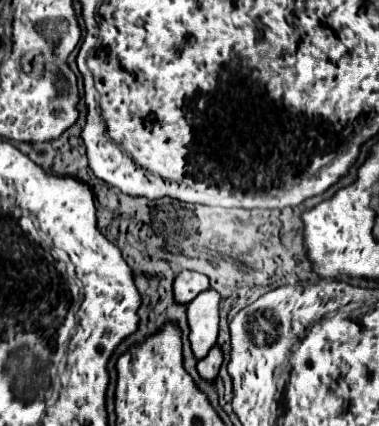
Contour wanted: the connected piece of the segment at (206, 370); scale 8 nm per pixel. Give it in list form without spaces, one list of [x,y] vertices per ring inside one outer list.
[[[214,346],[206,358],[202,358],[198,364],[196,364],[196,370],[198,374],[208,380],[208,382],[214,382],[216,380],[216,374],[220,370],[220,364],[222,364],[222,352],[218,346]]]

